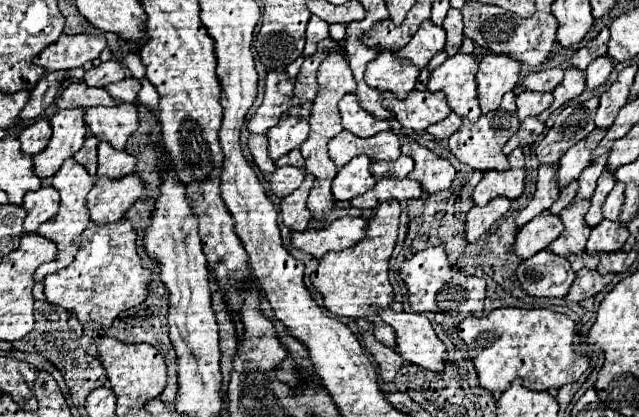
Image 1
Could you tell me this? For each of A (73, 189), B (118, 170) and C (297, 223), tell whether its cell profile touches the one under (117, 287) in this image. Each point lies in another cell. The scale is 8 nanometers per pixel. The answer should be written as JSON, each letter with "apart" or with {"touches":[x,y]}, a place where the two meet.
{"A":{"touches":[74,255]},"B":"apart","C":"apart"}

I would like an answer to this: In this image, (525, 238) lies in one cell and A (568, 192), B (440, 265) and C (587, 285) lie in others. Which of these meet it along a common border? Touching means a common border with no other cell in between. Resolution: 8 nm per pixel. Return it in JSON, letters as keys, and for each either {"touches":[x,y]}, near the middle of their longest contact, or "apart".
{"A":{"touches":[553,212]},"B":"apart","C":"apart"}

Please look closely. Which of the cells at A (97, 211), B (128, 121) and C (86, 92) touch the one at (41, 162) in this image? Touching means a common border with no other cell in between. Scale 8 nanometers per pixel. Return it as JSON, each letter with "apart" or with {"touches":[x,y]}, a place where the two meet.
{"A":"apart","B":{"touches":[84,122]},"C":{"touches":[73,107]}}

